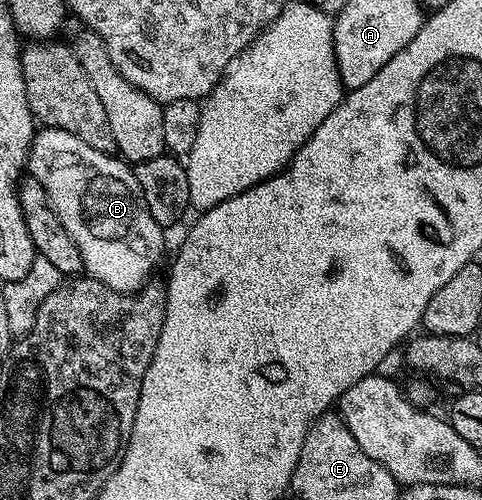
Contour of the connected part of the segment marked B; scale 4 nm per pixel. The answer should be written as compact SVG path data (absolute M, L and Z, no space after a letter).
M43 126L30 146L28 173L36 177L40 185L44 185L44 193L48 193L52 209L56 209L56 217L60 217L60 225L68 229L68 237L72 237L80 249L82 266L89 278L125 295L135 294L151 282L153 275L150 274L162 259L166 239L162 236L165 235L163 227L152 221L152 213L148 213L148 205L144 205L144 197L131 164L117 154L84 145L80 137L72 137L72 133L64 129Z

